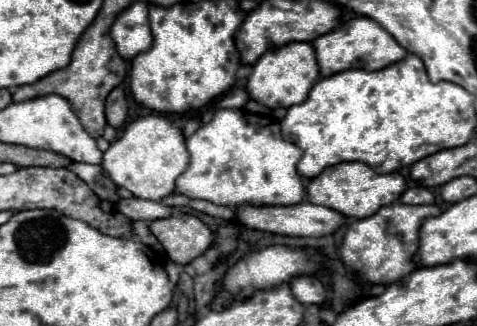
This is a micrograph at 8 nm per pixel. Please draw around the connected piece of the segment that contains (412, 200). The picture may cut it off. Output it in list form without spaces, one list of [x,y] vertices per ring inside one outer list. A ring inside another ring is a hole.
[[[408,188],[402,196],[400,196],[402,204],[434,204],[434,194],[428,188]]]

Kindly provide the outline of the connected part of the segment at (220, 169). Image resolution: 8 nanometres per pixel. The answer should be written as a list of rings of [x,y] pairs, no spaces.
[[[218,110],[214,118],[186,138],[190,164],[176,180],[176,190],[190,198],[208,200],[222,206],[268,204],[292,206],[304,198],[302,178],[296,170],[302,150],[284,140],[278,120],[244,110]]]

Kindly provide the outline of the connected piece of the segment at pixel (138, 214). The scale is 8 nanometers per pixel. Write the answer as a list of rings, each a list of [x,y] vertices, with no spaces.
[[[120,200],[116,204],[116,208],[126,214],[132,220],[144,220],[144,222],[154,222],[160,218],[168,218],[172,214],[170,206],[164,206],[160,202],[152,202],[152,200]]]

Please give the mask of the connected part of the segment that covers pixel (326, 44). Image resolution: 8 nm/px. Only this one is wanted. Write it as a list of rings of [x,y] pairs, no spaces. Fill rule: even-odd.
[[[358,16],[358,18],[344,22],[334,32],[328,32],[326,36],[316,38],[312,42],[312,46],[316,50],[322,76],[332,76],[334,72],[342,72],[342,70],[350,70],[350,68],[364,68],[364,70],[386,68],[386,64],[396,64],[398,60],[402,60],[408,54],[394,40],[394,36],[390,36],[380,24],[376,24],[374,20],[370,20],[366,16]]]

